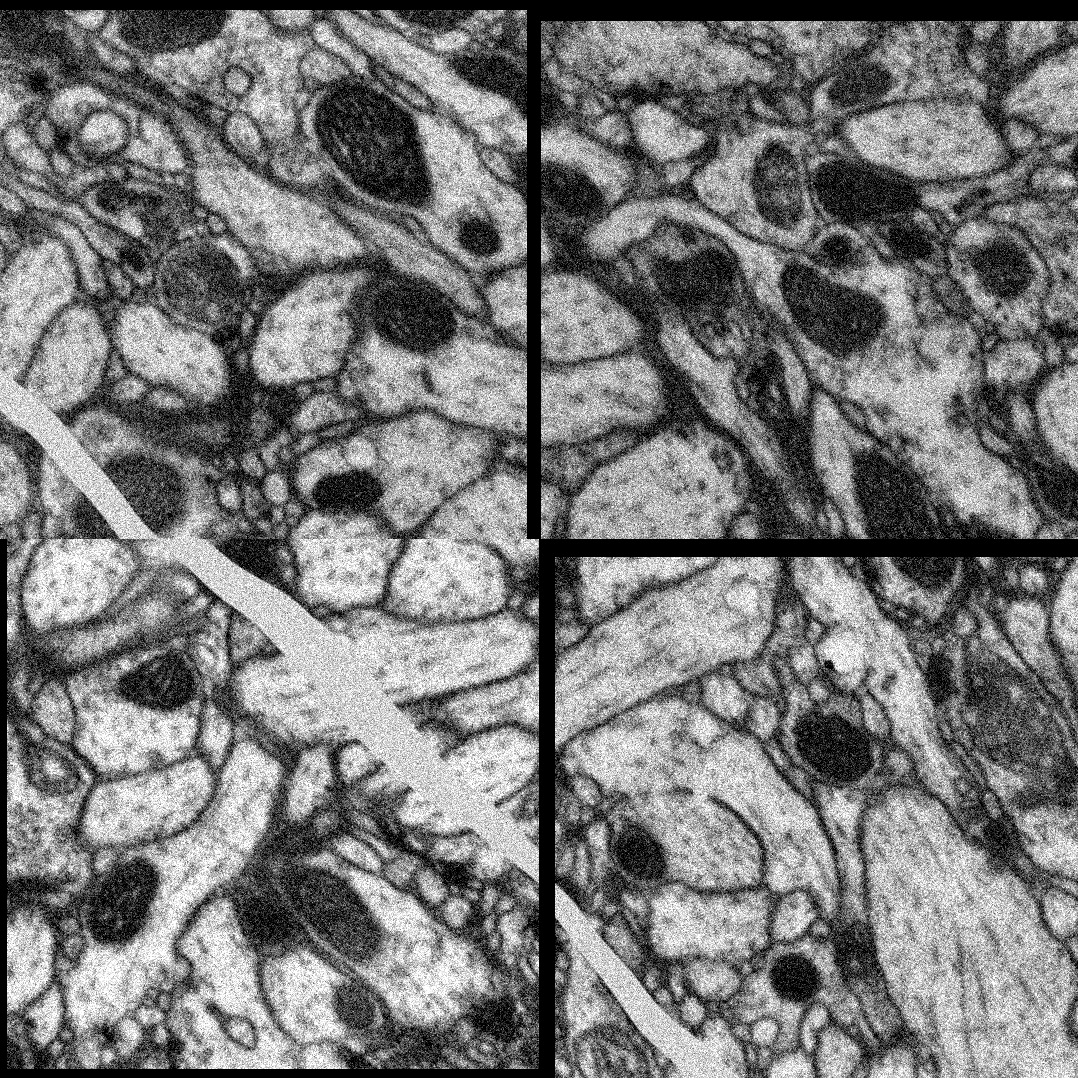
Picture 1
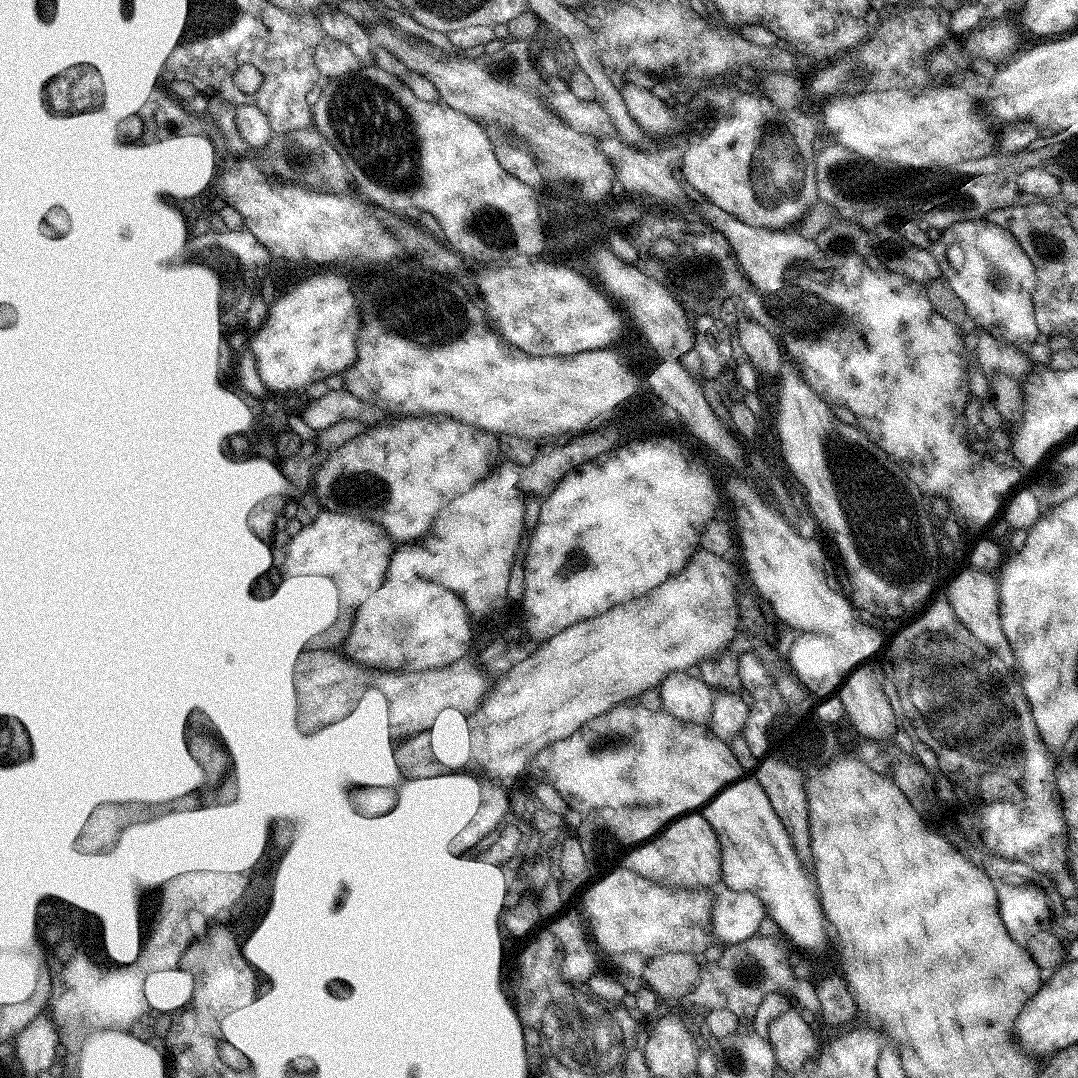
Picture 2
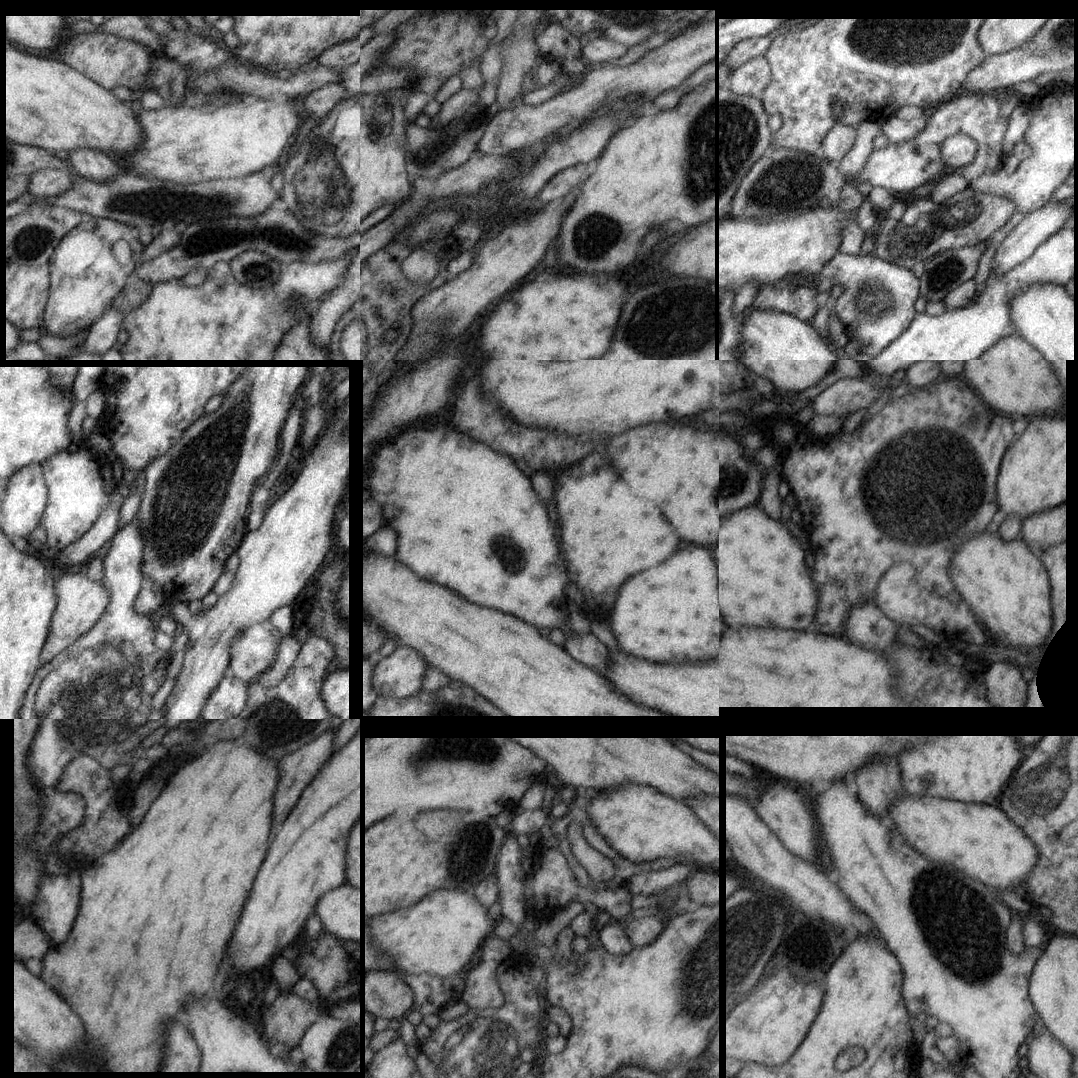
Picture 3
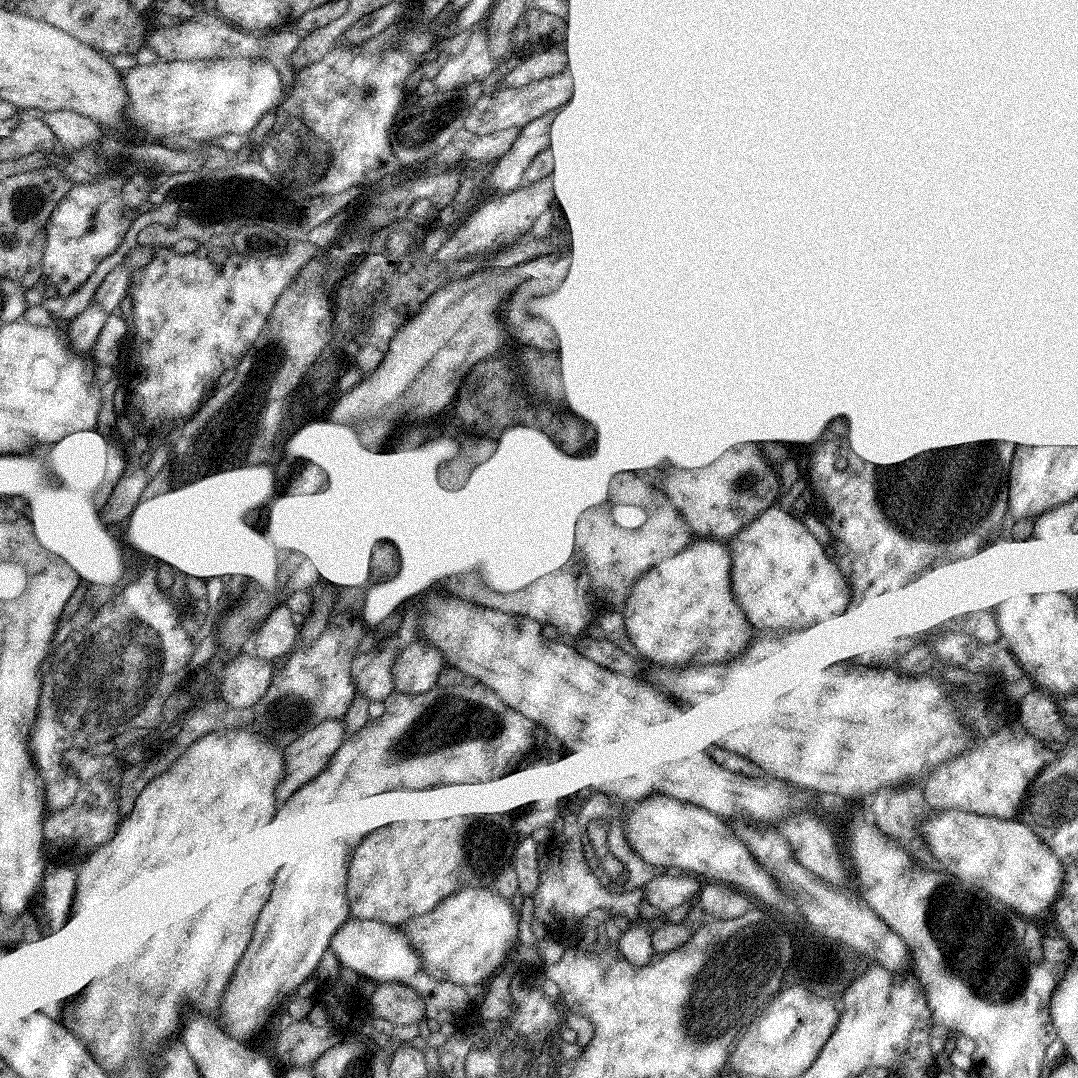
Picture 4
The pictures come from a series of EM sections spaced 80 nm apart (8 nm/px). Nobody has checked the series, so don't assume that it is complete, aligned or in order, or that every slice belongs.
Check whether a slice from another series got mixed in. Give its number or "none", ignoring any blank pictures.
none

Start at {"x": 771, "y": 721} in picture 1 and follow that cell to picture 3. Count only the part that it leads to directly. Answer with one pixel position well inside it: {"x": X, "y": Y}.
{"x": 340, "y": 689}

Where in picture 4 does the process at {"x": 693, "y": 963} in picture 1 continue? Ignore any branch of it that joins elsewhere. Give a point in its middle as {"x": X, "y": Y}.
{"x": 399, "y": 1003}

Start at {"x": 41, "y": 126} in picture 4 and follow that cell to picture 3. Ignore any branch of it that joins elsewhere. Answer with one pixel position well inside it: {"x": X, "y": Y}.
{"x": 45, "y": 182}

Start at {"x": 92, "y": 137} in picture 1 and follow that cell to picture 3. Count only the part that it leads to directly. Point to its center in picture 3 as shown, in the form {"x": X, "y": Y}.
{"x": 957, "y": 151}

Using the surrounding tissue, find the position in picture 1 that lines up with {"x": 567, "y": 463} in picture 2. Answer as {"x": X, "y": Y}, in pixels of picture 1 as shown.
{"x": 594, "y": 454}

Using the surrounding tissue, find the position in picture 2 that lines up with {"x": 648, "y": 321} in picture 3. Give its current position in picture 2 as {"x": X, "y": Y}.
{"x": 439, "y": 306}

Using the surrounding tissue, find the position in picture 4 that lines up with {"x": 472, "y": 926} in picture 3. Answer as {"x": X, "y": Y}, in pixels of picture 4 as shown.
{"x": 489, "y": 932}

